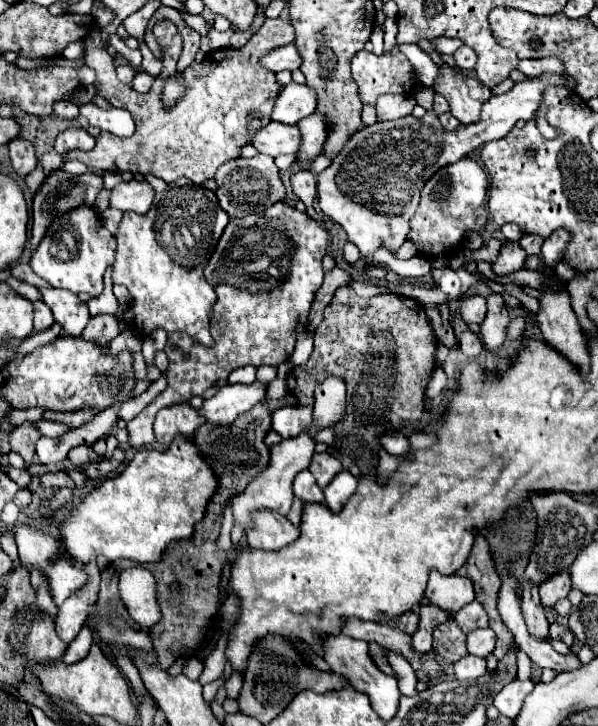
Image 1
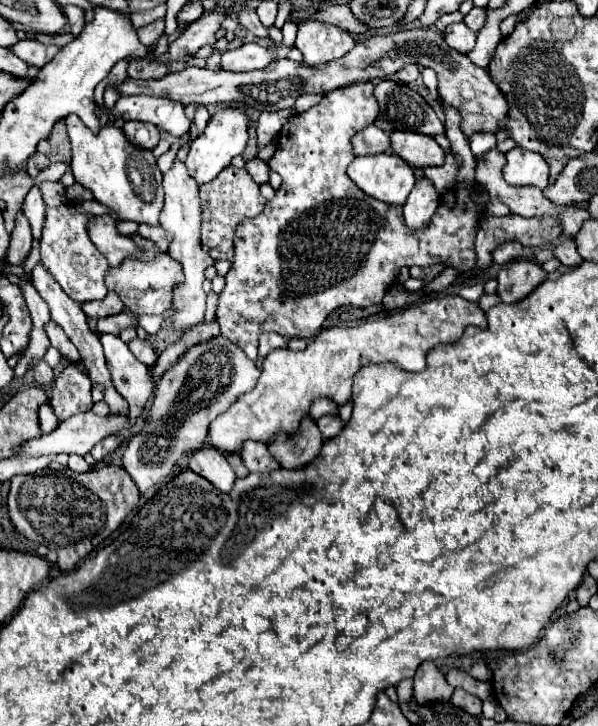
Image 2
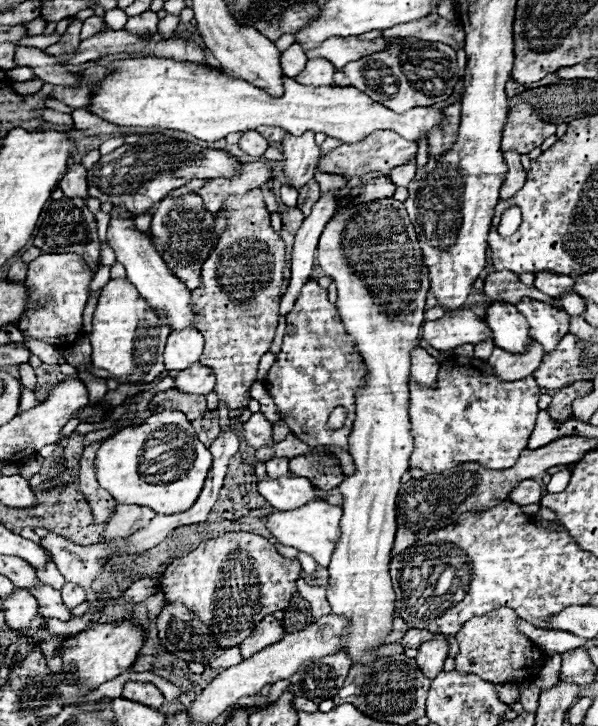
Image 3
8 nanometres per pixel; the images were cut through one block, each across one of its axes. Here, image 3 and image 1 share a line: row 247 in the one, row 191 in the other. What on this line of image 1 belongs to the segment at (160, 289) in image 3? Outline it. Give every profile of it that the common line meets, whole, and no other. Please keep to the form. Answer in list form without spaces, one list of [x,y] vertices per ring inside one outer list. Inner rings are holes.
[[[120,182],[116,188],[110,190],[110,206],[122,212],[136,212],[146,214],[150,210],[154,198],[152,186],[144,182]]]

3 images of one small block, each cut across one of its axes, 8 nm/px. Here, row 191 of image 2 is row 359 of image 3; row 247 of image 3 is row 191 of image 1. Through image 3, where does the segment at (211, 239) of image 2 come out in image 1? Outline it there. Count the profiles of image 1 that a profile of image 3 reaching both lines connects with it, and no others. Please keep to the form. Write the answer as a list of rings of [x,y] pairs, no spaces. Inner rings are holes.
[[[256,154],[254,158],[236,158],[232,162],[226,162],[218,172],[216,172],[216,196],[220,206],[230,214],[242,218],[244,214],[260,212],[266,210],[268,206],[280,202],[284,198],[284,184],[278,176],[278,168],[274,164],[272,156],[266,154]]]

